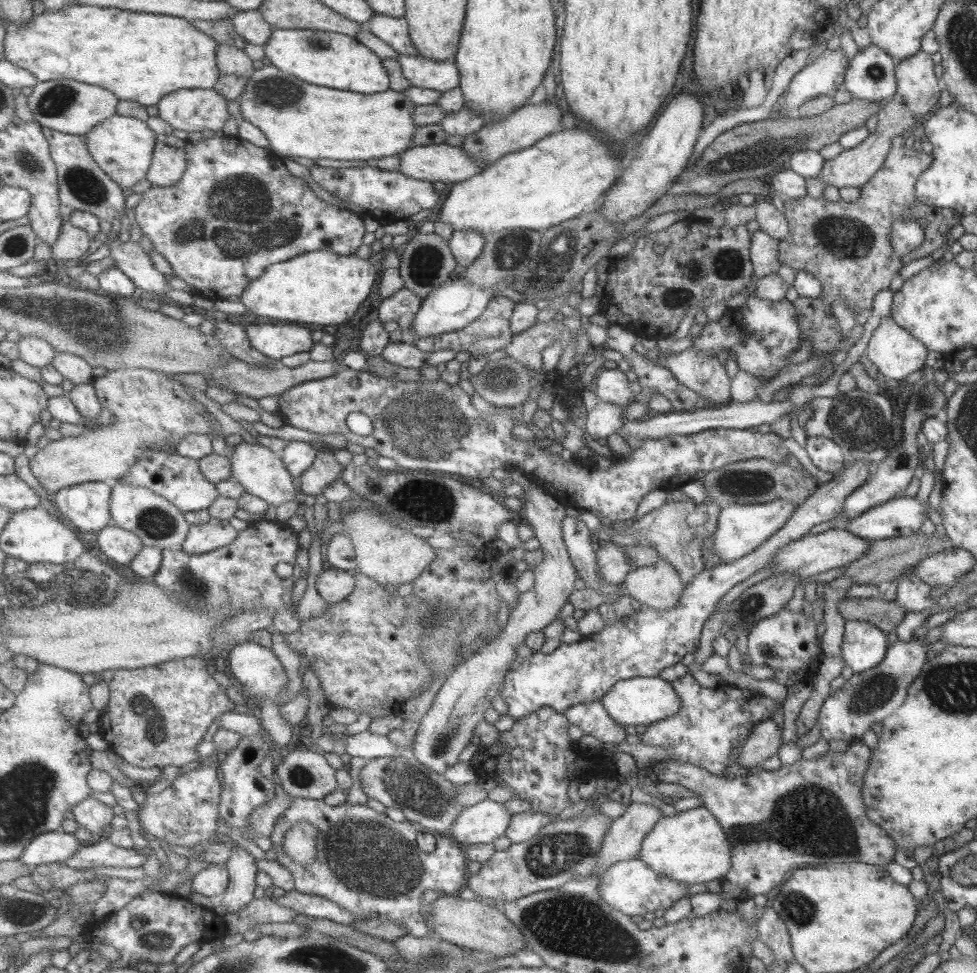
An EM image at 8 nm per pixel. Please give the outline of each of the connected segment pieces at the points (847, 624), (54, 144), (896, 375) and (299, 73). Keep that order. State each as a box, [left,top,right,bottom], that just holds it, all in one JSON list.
[[841,620,888,673],[44,127,128,222],[863,316,927,381],[263,29,391,94]]

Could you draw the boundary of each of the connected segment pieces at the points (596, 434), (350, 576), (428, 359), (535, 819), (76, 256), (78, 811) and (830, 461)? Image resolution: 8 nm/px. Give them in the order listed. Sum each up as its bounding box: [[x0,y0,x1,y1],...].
[[585,401,624,441],[317,567,357,604],[383,339,455,369],[506,810,557,844],[51,221,92,263],[73,796,115,833],[804,436,845,473]]

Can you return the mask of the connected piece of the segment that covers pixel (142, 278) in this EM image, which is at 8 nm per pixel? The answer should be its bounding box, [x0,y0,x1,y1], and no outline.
[108,239,171,295]

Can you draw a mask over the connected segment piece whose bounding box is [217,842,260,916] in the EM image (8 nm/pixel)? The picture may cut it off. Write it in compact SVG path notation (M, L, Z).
M233 842L233 857L227 862L230 873L230 886L219 899L221 908L218 912L223 914L237 913L255 900L255 888L257 888L257 874L259 867L255 866L255 858L239 848Z

